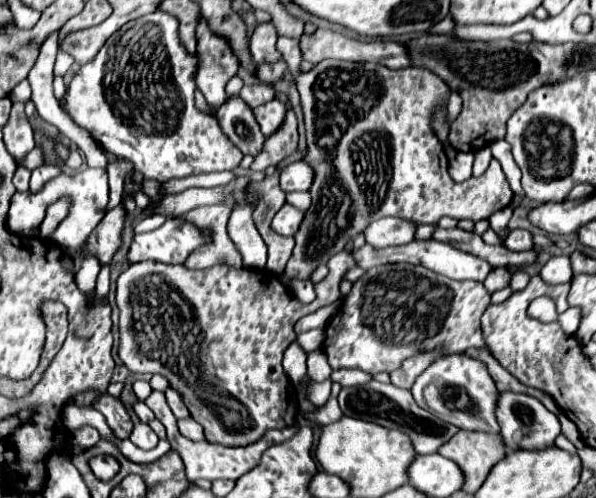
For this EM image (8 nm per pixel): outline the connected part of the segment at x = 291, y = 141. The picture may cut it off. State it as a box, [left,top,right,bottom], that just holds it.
[251,110,297,172]

